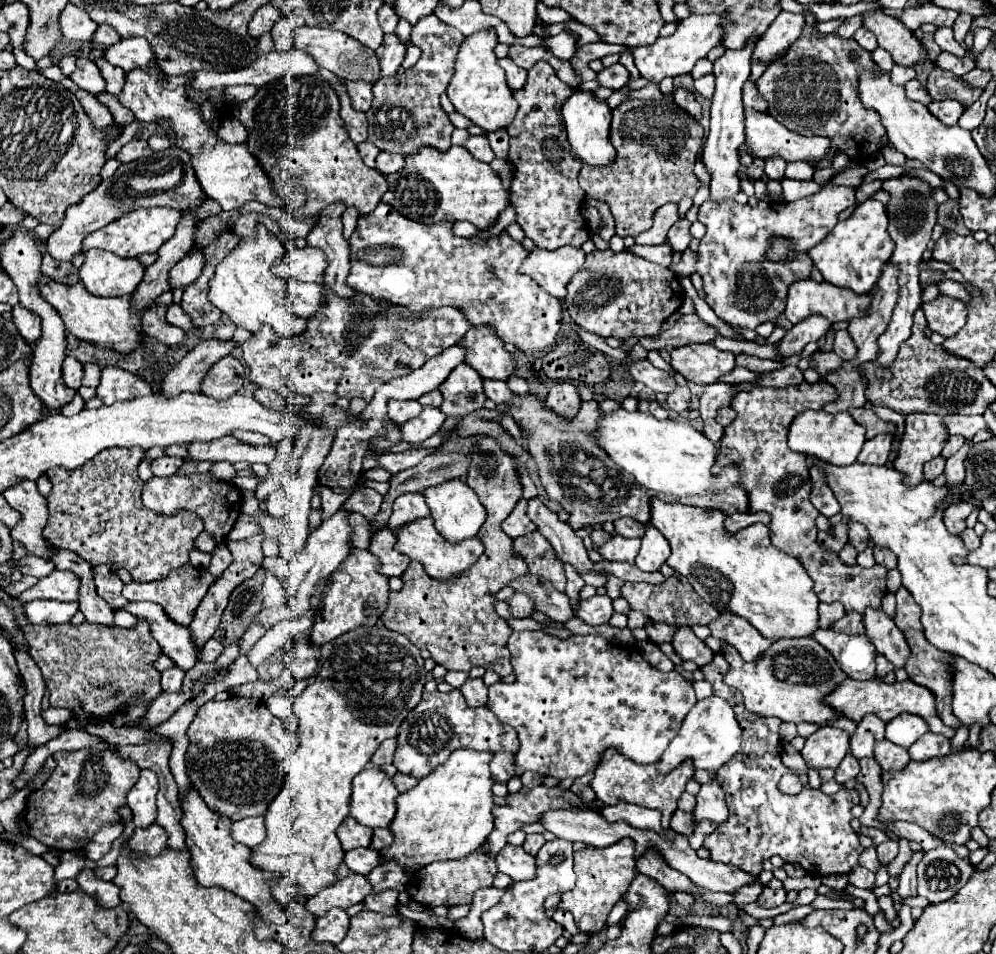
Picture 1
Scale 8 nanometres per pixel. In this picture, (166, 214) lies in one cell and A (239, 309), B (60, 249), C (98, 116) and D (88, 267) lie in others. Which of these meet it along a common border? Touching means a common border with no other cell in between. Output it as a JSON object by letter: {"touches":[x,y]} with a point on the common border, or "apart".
{"A":"apart","B":{"touches":[123,215]},"C":"apart","D":{"touches":[110,252]}}

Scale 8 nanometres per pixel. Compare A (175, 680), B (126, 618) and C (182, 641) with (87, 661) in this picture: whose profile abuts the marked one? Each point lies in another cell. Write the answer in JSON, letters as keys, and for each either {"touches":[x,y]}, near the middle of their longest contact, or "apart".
{"A":{"touches":[160,682]},"B":{"touches":[126,627]},"C":{"touches":[151,632]}}

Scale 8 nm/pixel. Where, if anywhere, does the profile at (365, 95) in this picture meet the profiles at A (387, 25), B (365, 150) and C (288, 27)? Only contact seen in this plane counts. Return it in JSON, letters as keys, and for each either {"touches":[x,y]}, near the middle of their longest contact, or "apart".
{"A":"apart","B":"apart","C":"apart"}

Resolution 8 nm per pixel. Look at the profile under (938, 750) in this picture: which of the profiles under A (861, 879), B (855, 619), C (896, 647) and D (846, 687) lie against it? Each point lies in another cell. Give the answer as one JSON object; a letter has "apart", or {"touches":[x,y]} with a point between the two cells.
{"A":"apart","B":"apart","C":"apart","D":{"touches":[940,734]}}

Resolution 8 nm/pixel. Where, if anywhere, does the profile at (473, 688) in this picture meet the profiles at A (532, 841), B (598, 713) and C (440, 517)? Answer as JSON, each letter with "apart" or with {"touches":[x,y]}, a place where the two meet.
{"A":"apart","B":{"touches":[487,696]},"C":"apart"}

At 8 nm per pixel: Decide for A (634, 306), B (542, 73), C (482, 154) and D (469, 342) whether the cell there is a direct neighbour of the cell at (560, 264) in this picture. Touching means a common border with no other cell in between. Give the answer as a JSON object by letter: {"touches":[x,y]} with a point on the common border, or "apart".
{"A":{"touches":[573,276]},"B":{"touches":[558,247]},"C":"apart","D":"apart"}

